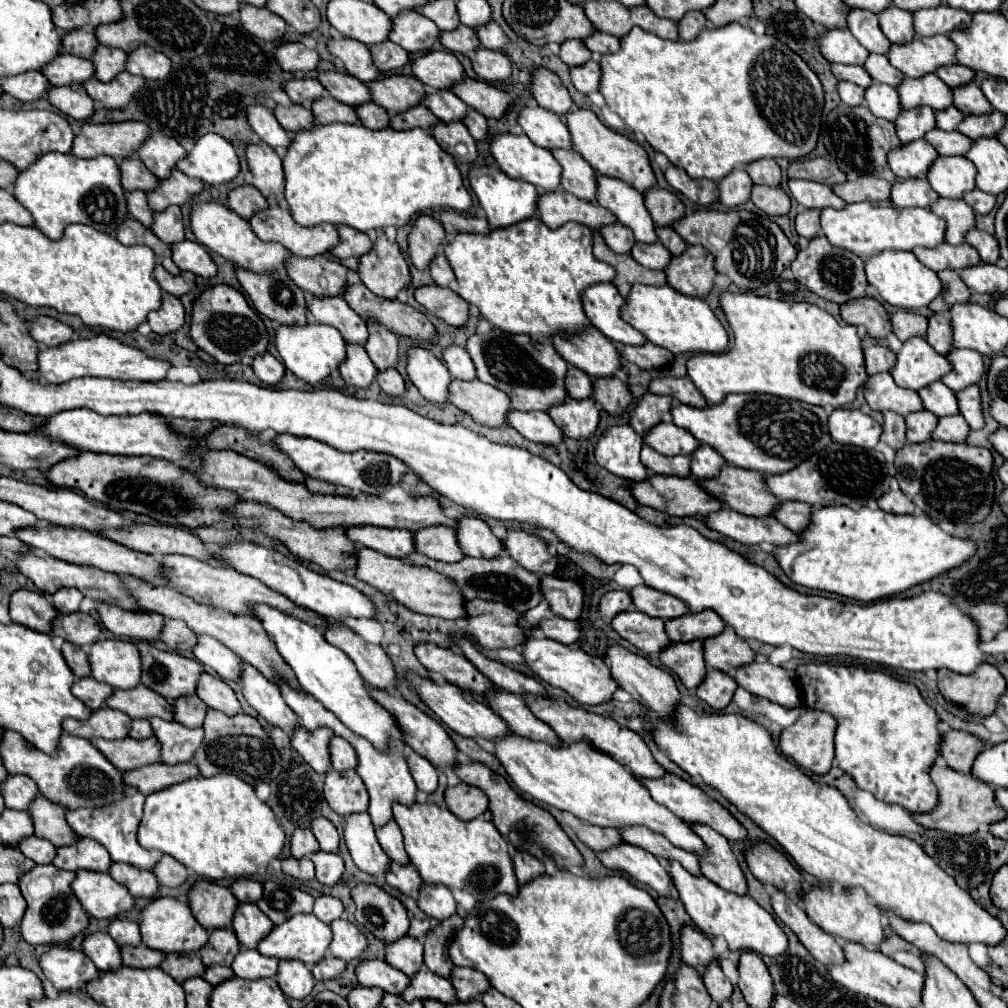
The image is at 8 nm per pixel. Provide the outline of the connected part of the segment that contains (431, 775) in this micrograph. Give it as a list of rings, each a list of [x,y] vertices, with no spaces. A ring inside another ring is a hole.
[[[408,751],[408,767],[410,767],[410,773],[414,773],[414,781],[416,781],[416,787],[420,793],[424,795],[432,795],[436,789],[438,789],[438,771],[436,767],[420,757],[418,753],[414,751]]]

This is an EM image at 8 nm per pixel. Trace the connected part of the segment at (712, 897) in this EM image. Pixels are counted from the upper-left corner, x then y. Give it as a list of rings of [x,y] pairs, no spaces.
[[[670,863],[670,875],[680,893],[680,901],[684,903],[694,925],[704,935],[724,937],[730,951],[754,951],[768,957],[776,957],[786,951],[788,947],[786,933],[774,921],[774,917],[764,907],[760,907],[752,897],[748,895],[740,897],[740,895],[728,893],[716,883],[708,881],[706,877],[694,877],[684,867],[680,867],[680,863]]]

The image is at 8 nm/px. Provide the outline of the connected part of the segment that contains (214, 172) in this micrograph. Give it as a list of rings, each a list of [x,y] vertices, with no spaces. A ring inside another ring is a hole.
[[[216,133],[200,137],[178,169],[208,185],[224,185],[240,173],[240,159],[230,141]]]

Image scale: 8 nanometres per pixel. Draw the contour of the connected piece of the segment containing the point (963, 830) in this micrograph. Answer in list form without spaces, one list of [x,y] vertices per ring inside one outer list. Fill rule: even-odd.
[[[934,765],[930,767],[930,777],[938,789],[938,803],[932,811],[928,813],[916,813],[912,815],[912,819],[916,823],[920,823],[926,829],[940,829],[940,831],[948,831],[954,835],[968,835],[978,831],[980,825],[988,825],[994,821],[1000,821],[1006,817],[1006,811],[1002,811],[1000,807],[996,807],[994,803],[994,791],[990,785],[972,779],[970,775],[952,771],[950,767],[946,769],[944,765]]]

